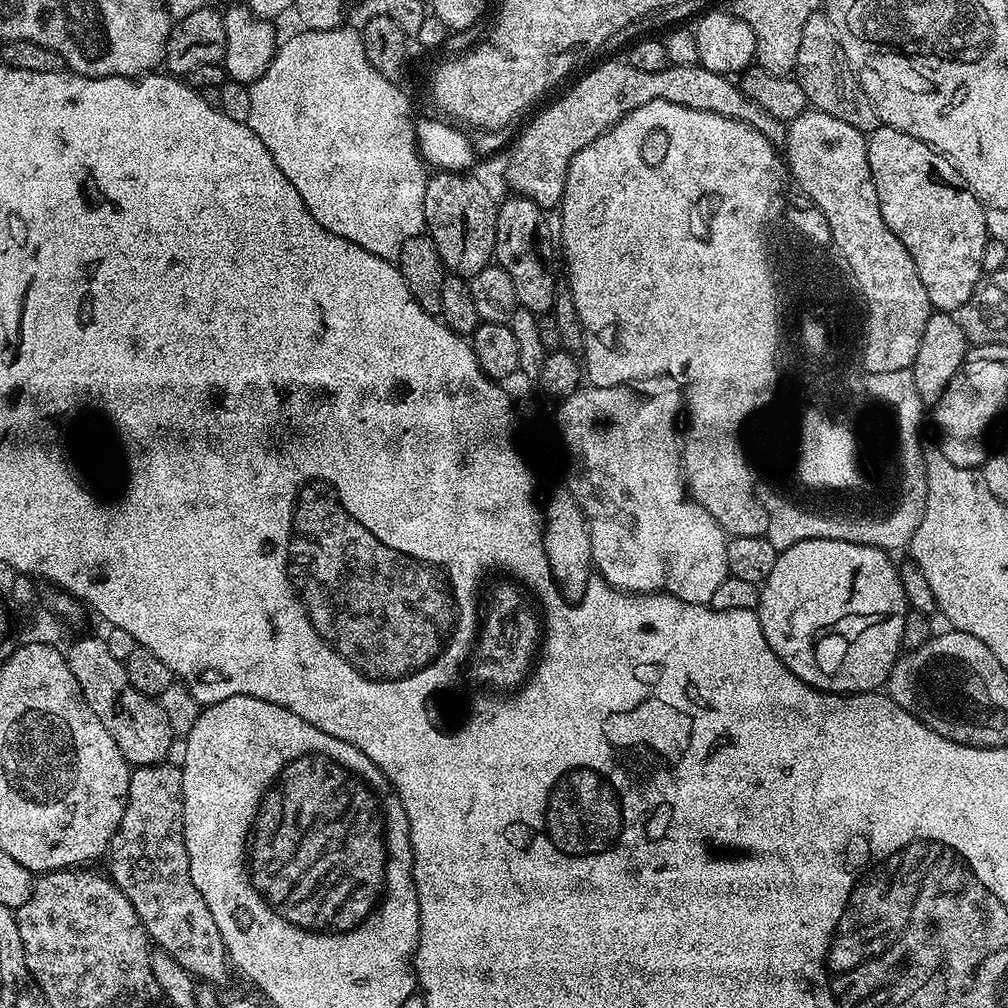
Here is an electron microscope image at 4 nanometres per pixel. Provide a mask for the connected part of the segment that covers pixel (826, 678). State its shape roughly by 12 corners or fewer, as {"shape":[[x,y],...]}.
{"shape":[[885,549],[777,555],[758,615],[820,692],[874,692],[910,615]]}

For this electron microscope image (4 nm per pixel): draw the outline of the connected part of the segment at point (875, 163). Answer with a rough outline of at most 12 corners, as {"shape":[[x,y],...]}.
{"shape":[[887,126],[867,141],[886,226],[933,309],[984,272],[984,205],[956,165]]}

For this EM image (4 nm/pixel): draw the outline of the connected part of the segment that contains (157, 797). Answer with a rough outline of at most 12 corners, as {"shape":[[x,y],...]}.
{"shape":[[133,767],[106,853],[149,941],[217,986],[230,961],[190,876],[180,768]]}

